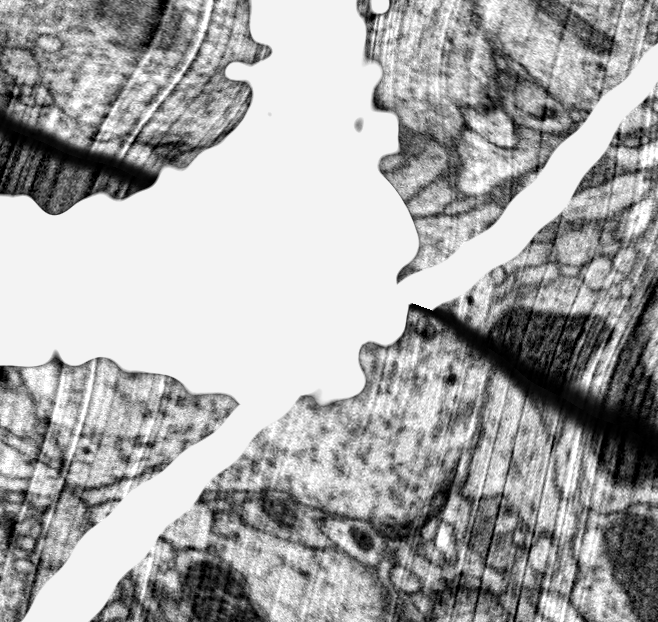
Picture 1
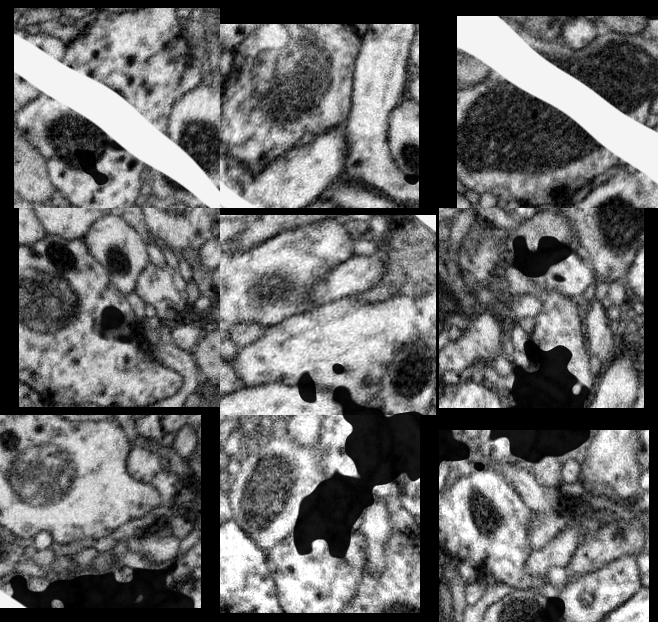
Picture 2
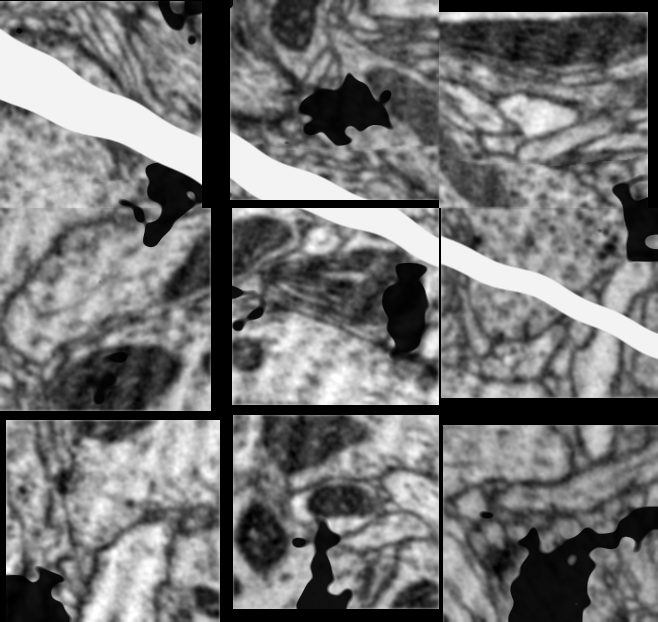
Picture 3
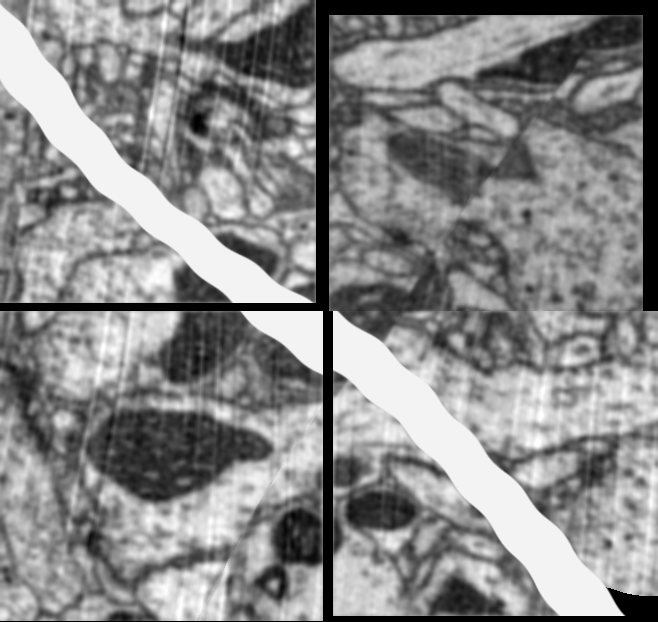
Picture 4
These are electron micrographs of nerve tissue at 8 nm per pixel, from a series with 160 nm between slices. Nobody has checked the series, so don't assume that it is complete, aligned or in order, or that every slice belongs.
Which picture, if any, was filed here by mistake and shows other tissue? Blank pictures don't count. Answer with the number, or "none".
2

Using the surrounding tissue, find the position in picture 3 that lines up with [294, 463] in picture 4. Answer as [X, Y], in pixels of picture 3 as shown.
[271, 428]

